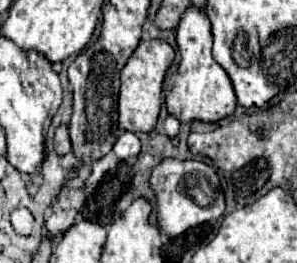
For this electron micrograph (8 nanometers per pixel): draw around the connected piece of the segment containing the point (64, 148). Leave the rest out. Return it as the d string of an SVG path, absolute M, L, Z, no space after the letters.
M60 125L56 129L56 137L54 137L54 149L58 155L66 155L72 151L72 143L70 143L70 133L66 125Z

